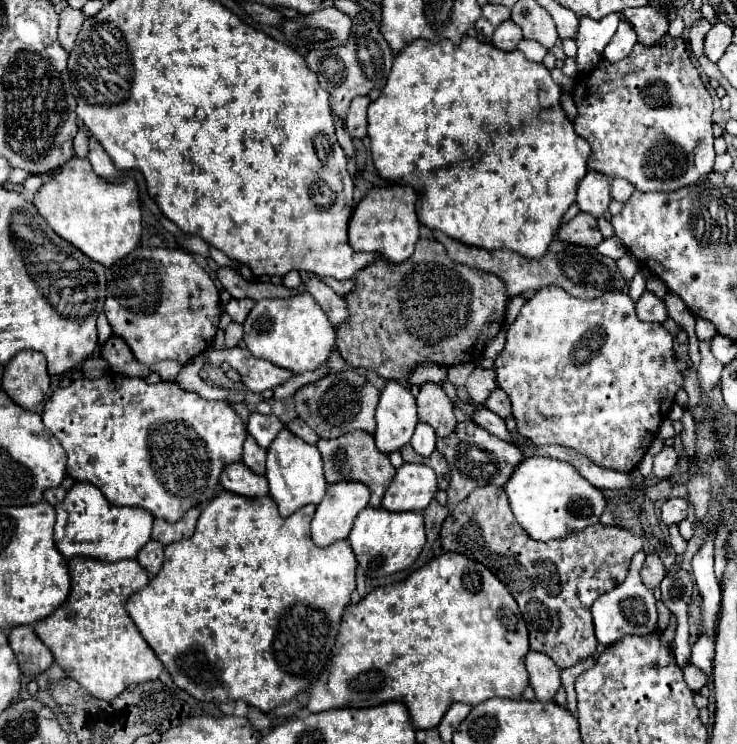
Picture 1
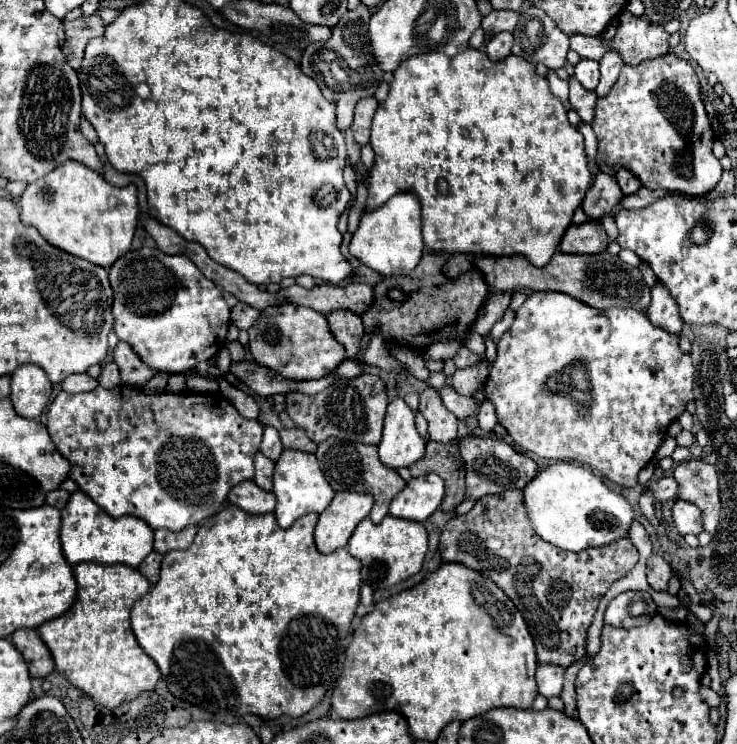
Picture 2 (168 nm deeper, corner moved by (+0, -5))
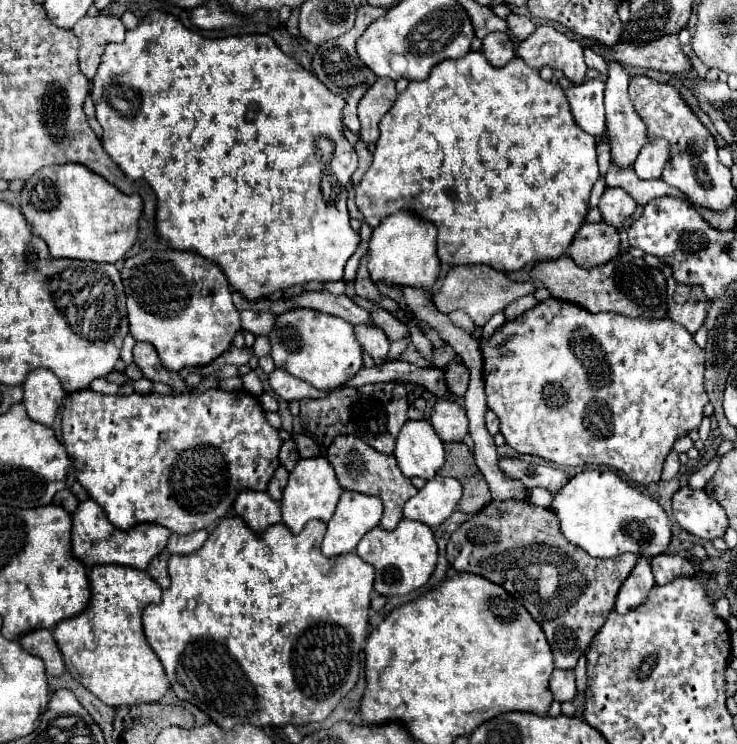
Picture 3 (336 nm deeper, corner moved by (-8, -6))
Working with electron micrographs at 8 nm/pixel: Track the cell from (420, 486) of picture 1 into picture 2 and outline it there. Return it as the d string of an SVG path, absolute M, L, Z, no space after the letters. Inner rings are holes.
M436 474L412 478L390 502L390 514L414 522L424 522L442 502L444 482Z

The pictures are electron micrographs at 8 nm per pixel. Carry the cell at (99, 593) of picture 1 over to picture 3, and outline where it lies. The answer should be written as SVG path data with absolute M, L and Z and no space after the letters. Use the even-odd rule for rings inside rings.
M122 565L92 567L90 585L92 597L88 607L52 629L66 669L78 683L110 707L158 703L170 685L160 659L144 637L142 611L146 605L160 603L163 590L146 571Z

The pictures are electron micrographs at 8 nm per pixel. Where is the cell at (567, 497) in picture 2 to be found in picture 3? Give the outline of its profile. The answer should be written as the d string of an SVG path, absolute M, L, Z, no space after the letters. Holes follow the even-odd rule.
M586 469L578 473L558 495L554 495L550 509L558 515L566 539L592 557L616 557L622 553L654 557L666 553L670 545L670 521L662 505L652 495L626 483L614 471Z

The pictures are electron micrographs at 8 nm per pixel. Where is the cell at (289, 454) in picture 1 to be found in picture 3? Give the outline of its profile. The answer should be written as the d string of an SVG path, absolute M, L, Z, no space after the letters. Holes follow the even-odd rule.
M314 457L314 459L300 459L294 467L294 471L290 473L288 485L284 489L280 507L282 507L282 523L292 531L292 533L300 533L304 529L304 525L310 519L320 519L324 523L330 521L338 499L340 499L340 485L336 481L334 469L330 467L328 459L324 457Z

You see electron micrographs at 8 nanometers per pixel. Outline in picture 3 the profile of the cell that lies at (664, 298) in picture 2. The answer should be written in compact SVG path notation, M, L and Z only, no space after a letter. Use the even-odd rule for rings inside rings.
M674 277L668 279L668 317L672 321L696 333L706 319L704 311L708 311L708 299L704 303L702 285L684 285Z

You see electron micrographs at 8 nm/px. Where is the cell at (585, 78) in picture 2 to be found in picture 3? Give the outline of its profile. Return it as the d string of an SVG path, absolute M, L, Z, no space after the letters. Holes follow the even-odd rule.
M598 79L586 81L584 87L564 89L572 115L578 127L602 141L606 137L606 119L604 119L604 83Z

